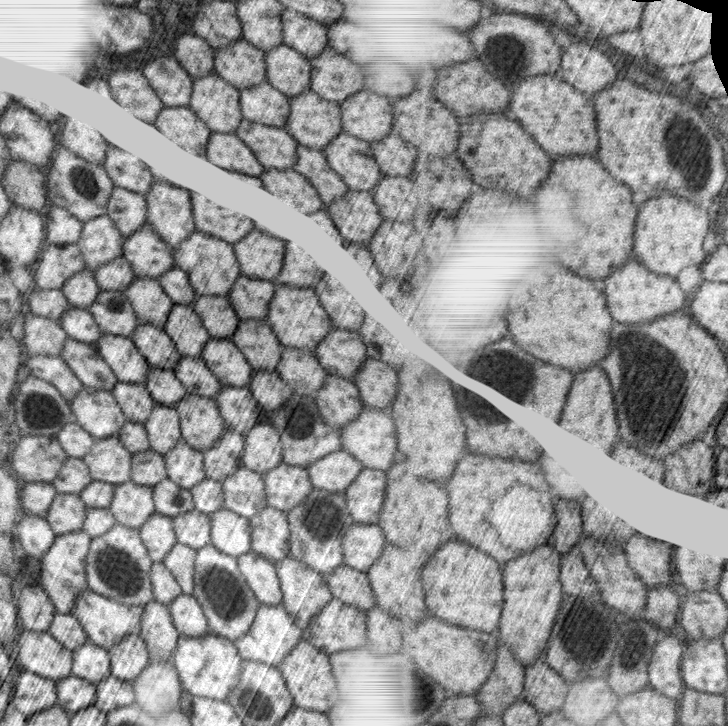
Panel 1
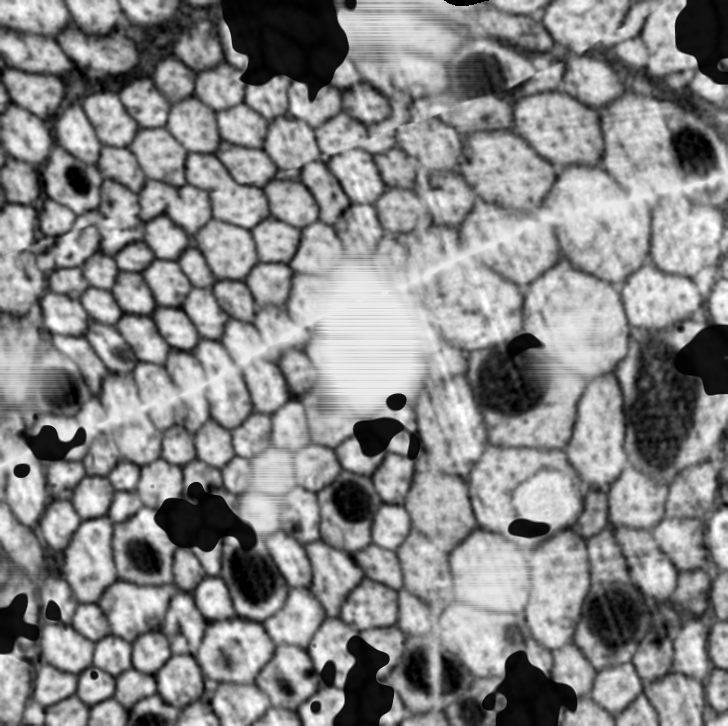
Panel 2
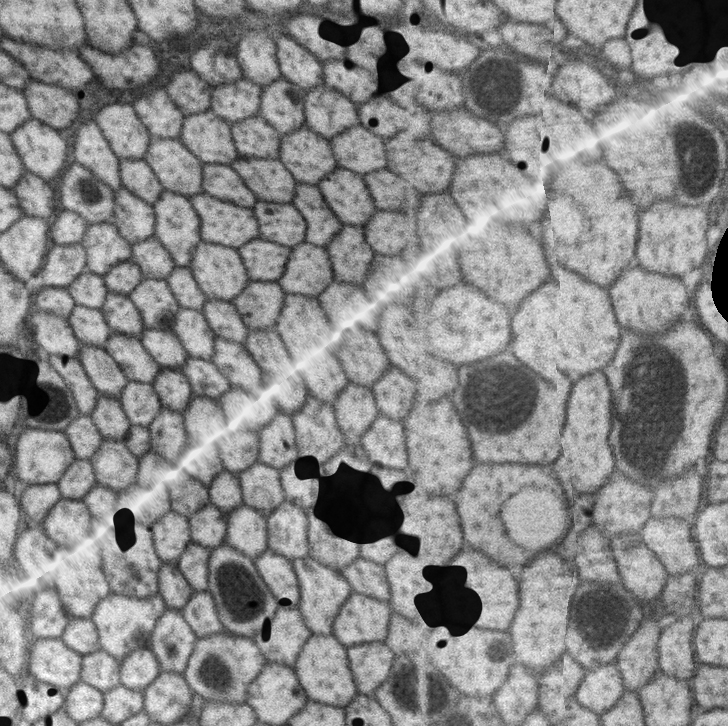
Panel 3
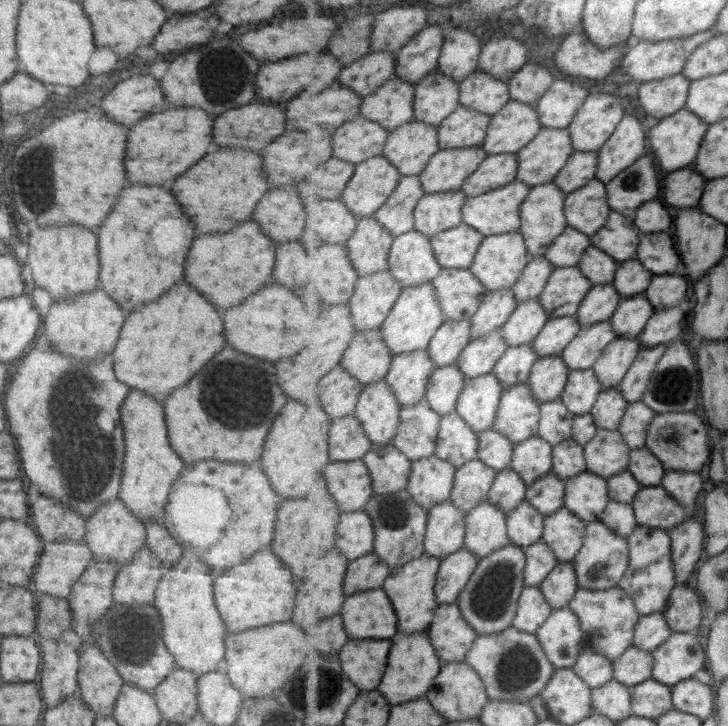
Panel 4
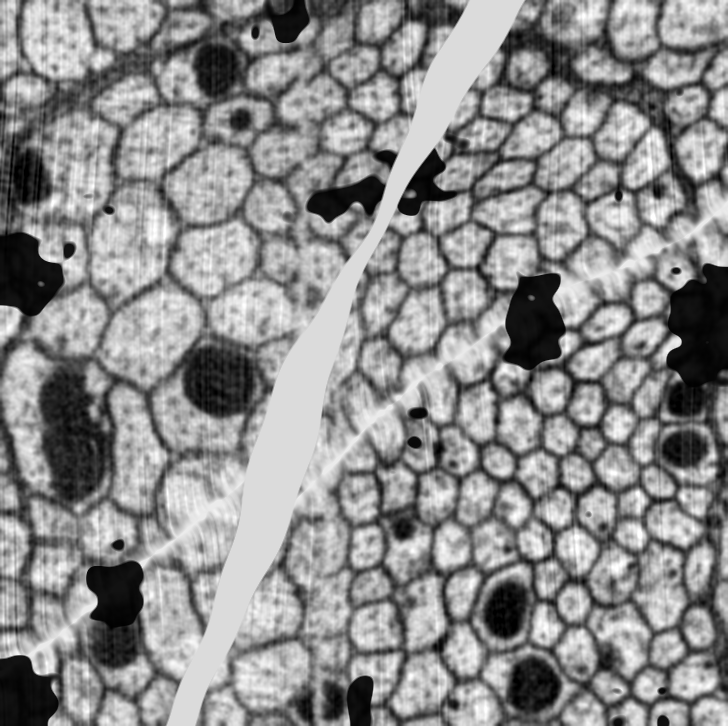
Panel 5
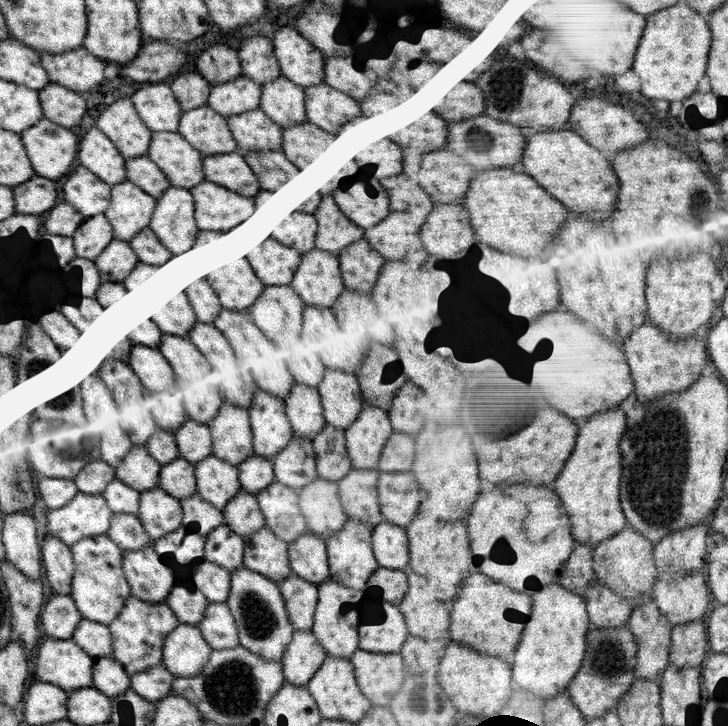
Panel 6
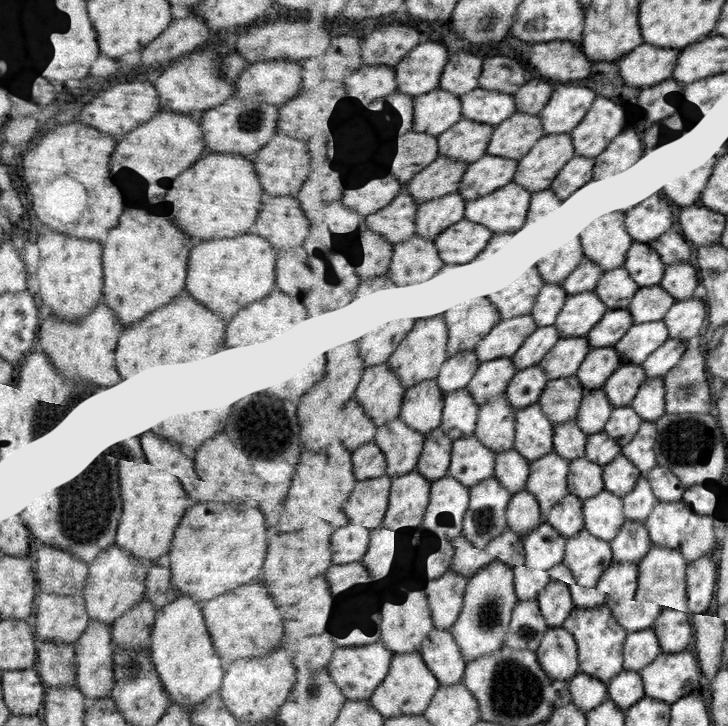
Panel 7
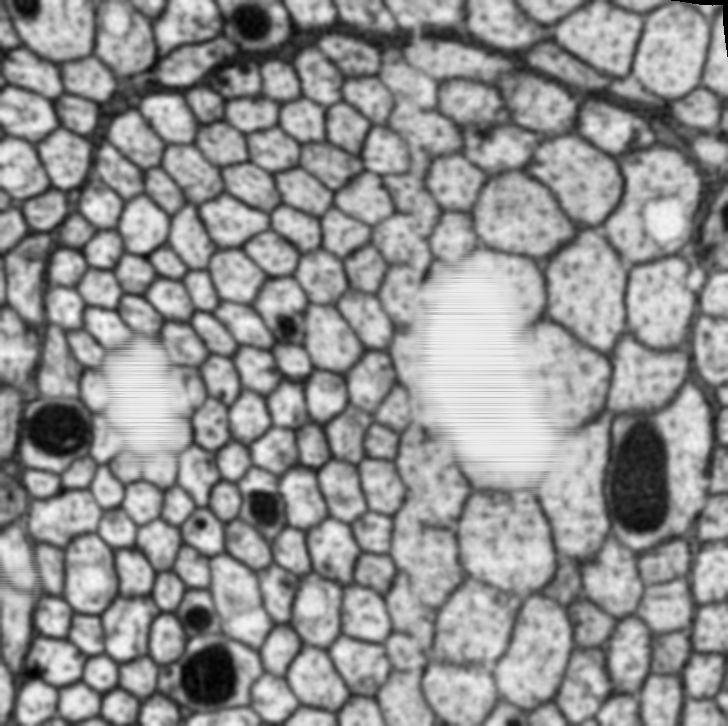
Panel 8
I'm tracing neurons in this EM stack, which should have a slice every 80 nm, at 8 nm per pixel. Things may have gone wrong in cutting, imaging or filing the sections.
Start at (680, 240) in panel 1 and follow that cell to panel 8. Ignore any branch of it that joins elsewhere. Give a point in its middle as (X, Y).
(660, 308)

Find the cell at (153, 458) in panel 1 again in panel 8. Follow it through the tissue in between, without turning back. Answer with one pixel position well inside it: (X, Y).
(159, 469)

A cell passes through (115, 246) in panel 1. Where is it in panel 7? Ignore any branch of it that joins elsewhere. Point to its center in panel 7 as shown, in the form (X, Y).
(642, 263)

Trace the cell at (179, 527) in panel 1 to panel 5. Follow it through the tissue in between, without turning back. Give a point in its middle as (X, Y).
(535, 541)

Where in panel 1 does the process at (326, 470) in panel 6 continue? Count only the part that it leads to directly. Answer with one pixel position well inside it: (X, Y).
(305, 441)

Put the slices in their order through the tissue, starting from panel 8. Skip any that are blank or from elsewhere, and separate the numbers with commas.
8, 7, 6, 5, 4, 3, 2, 1

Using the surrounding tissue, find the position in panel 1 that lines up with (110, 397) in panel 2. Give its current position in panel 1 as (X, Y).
(92, 417)

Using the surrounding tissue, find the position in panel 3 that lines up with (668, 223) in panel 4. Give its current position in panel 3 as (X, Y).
(53, 237)

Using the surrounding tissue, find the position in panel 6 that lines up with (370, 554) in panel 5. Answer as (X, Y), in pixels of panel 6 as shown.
(387, 554)

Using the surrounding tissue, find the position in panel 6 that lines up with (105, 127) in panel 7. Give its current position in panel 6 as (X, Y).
(627, 153)

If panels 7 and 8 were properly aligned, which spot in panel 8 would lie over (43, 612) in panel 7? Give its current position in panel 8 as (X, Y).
(684, 592)

